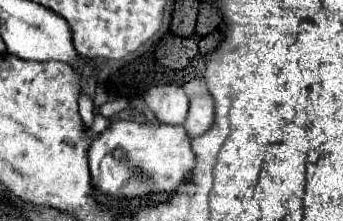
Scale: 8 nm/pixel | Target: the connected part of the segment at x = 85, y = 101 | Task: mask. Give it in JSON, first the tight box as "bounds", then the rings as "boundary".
{"bounds":[78,94,96,126],"boundary":[[[80,94],[80,98],[78,98],[78,112],[80,112],[80,118],[82,118],[82,122],[84,122],[86,126],[90,126],[90,124],[94,122],[96,110],[94,110],[94,106],[92,106],[92,100],[90,100],[86,94]]]}

